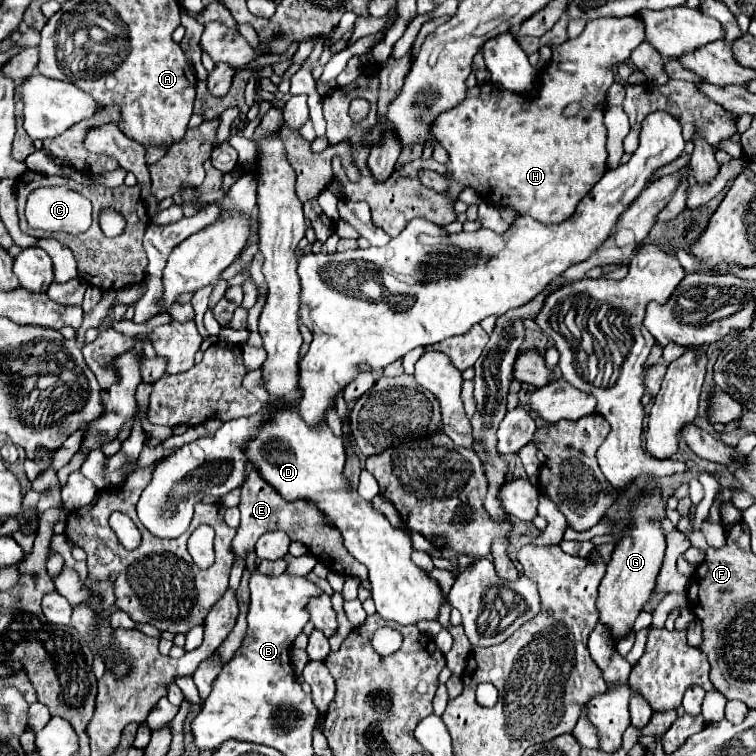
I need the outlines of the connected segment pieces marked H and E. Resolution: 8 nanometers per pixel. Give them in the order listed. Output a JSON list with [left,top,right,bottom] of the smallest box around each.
[[421,15,645,223],[233,471,367,581]]

